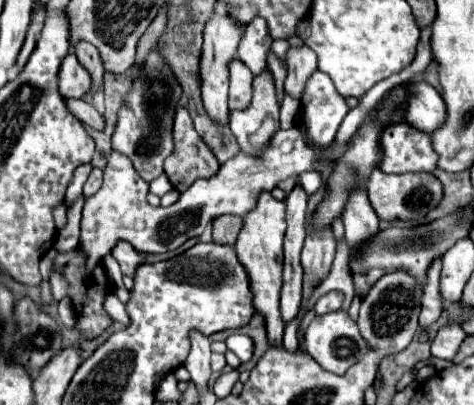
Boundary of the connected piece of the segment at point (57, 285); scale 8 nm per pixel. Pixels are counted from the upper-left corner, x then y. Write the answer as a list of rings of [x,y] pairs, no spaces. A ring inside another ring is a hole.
[[[299,129],[277,131],[259,157],[239,151],[233,159],[229,159],[229,163],[219,167],[217,175],[211,179],[197,179],[171,207],[151,207],[147,203],[147,181],[137,175],[133,163],[125,155],[111,151],[103,171],[101,189],[85,199],[79,247],[67,253],[57,253],[53,259],[53,265],[59,267],[59,273],[51,271],[49,277],[54,299],[58,302],[65,297],[71,299],[77,313],[75,329],[83,339],[89,341],[99,337],[113,323],[103,307],[107,293],[111,291],[102,265],[103,257],[109,255],[119,241],[131,243],[139,253],[175,251],[187,239],[199,237],[209,219],[225,213],[243,217],[257,203],[257,195],[261,191],[271,191],[279,185],[279,181],[311,171],[313,159],[317,159],[317,153],[305,145]]]

